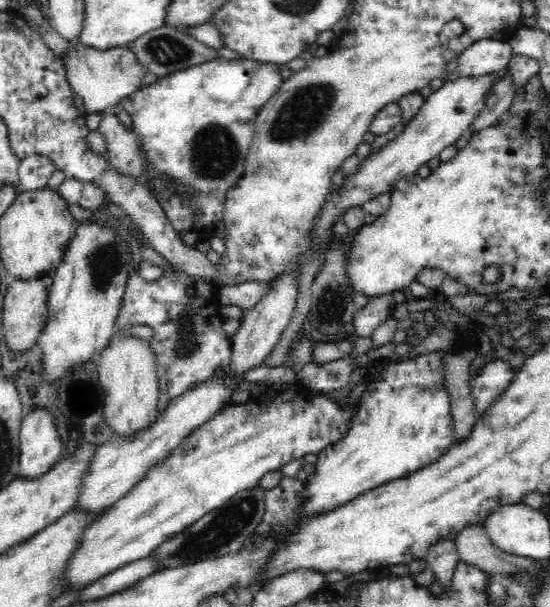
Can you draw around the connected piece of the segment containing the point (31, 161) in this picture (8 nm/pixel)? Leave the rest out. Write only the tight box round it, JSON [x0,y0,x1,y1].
[18,154,56,191]

